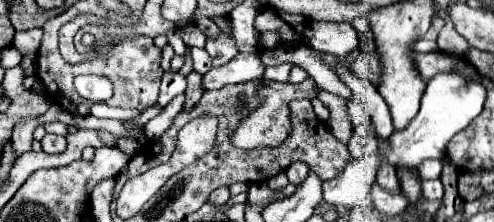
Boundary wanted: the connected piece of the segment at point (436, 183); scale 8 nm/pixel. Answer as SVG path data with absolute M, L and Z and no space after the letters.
M423 180L421 182L421 202L433 202L443 198L441 180Z

